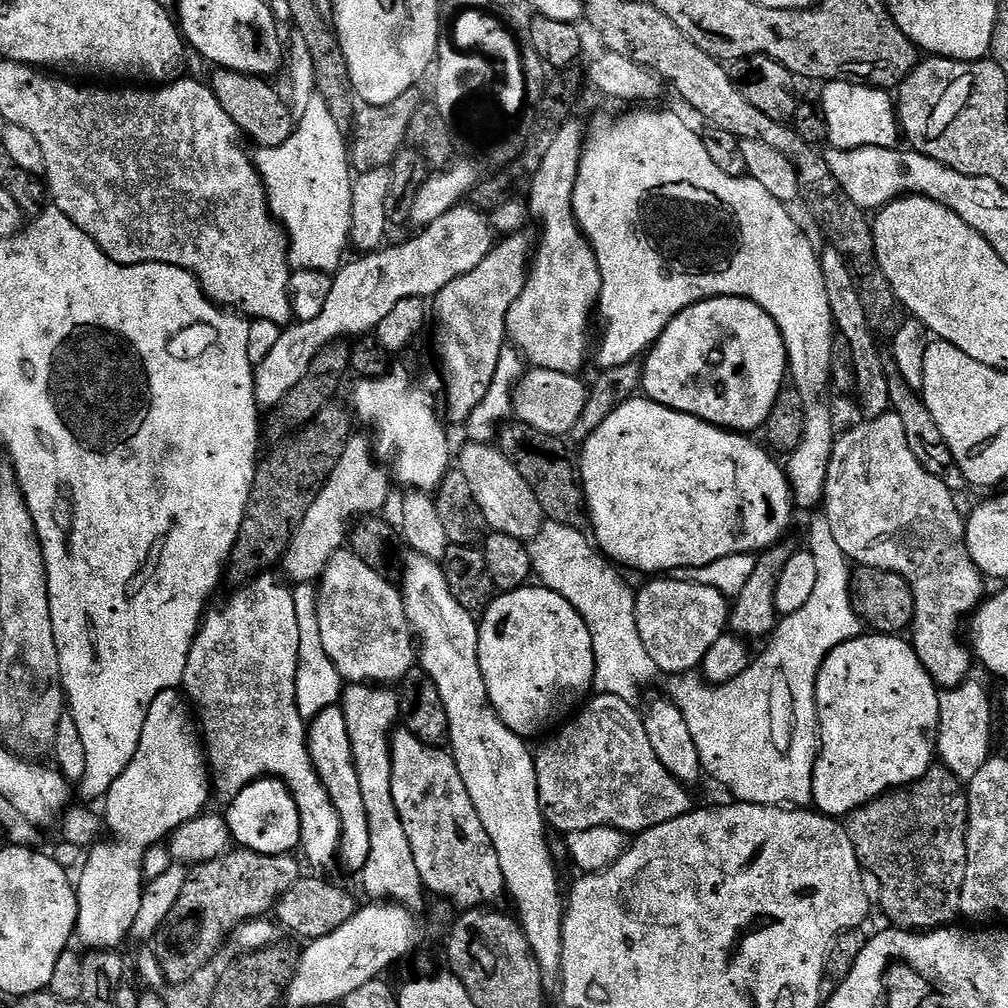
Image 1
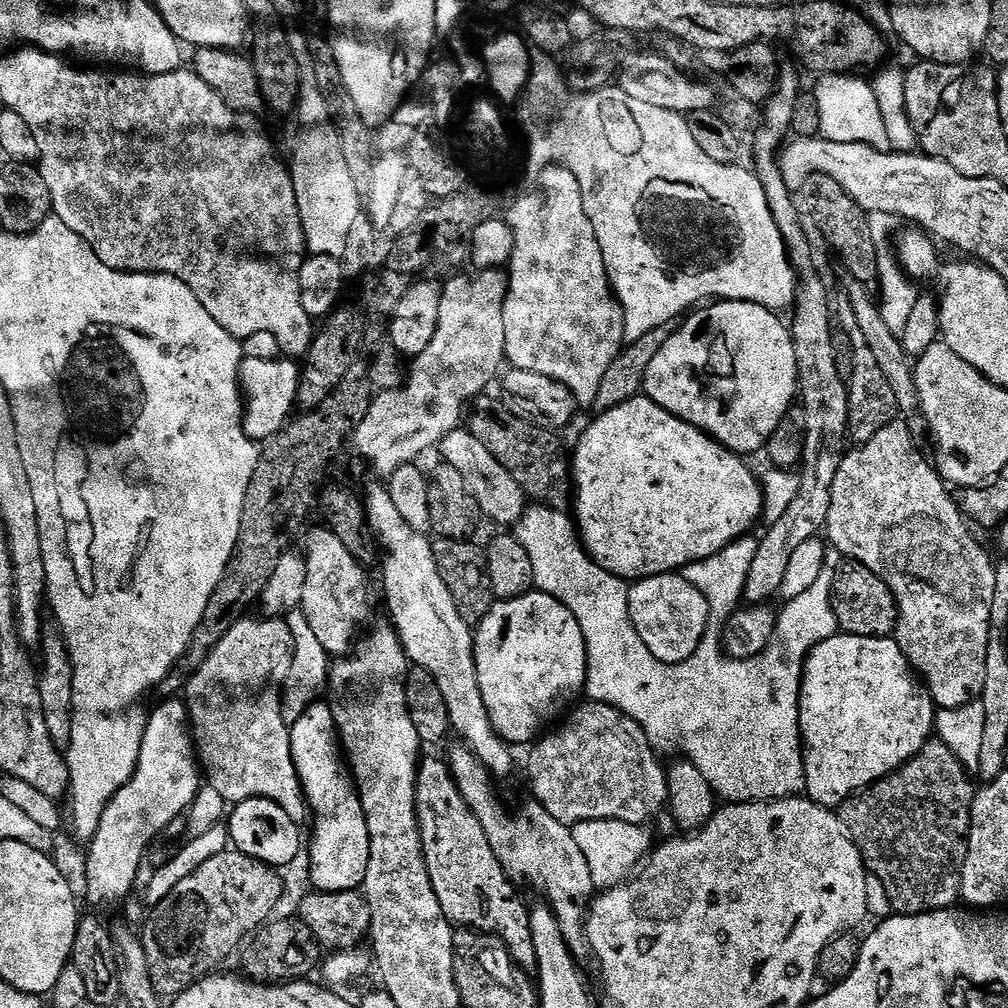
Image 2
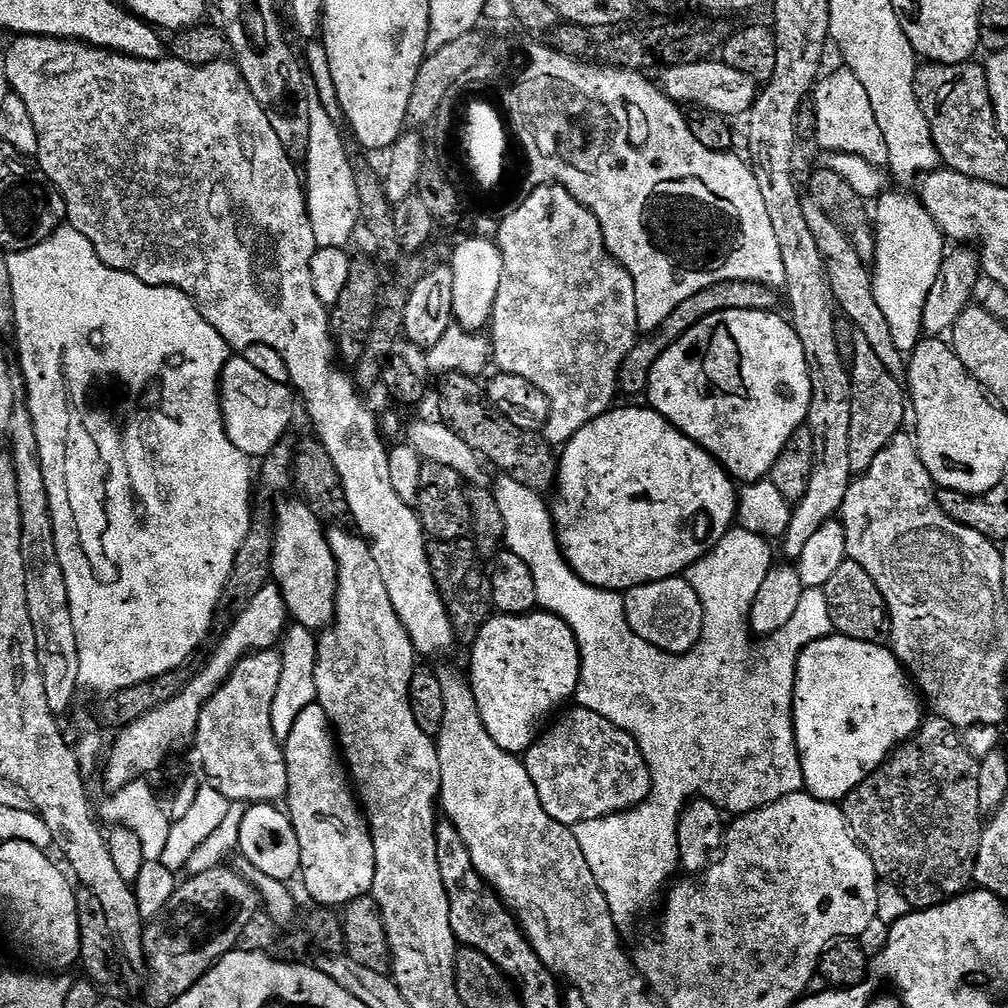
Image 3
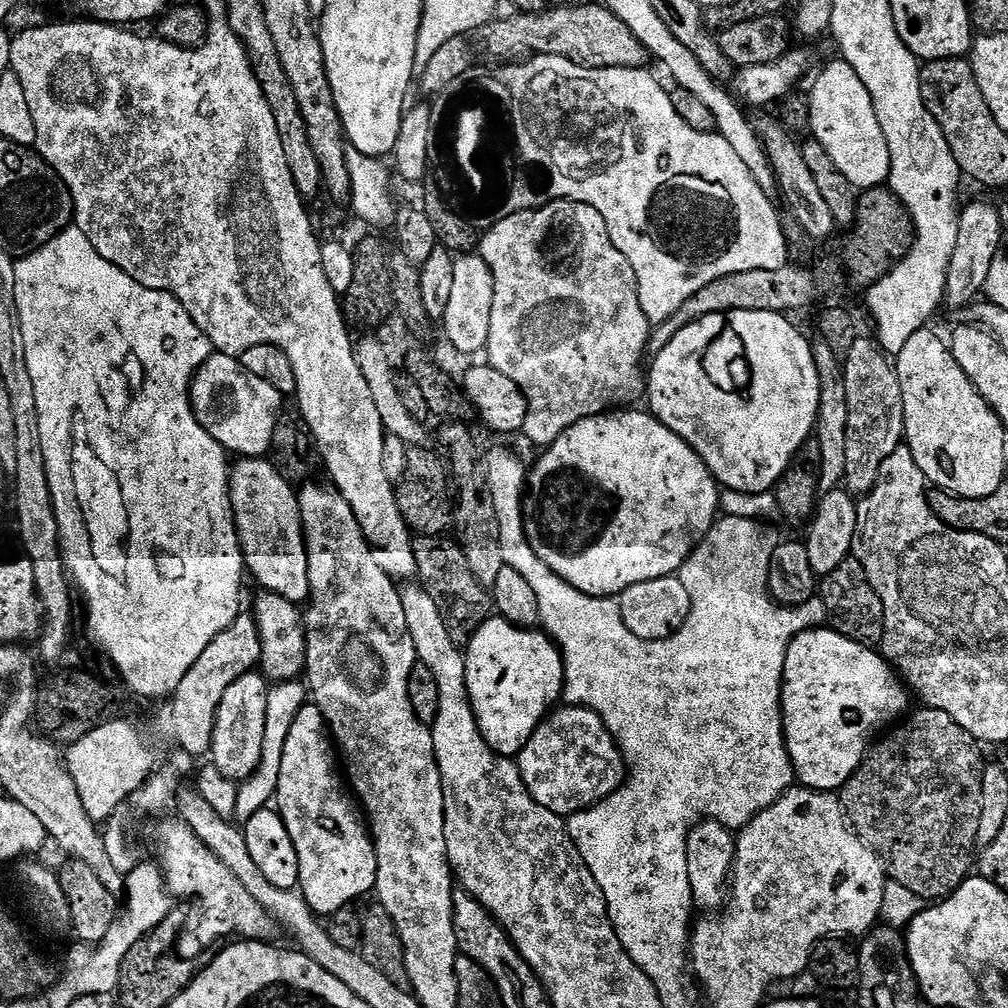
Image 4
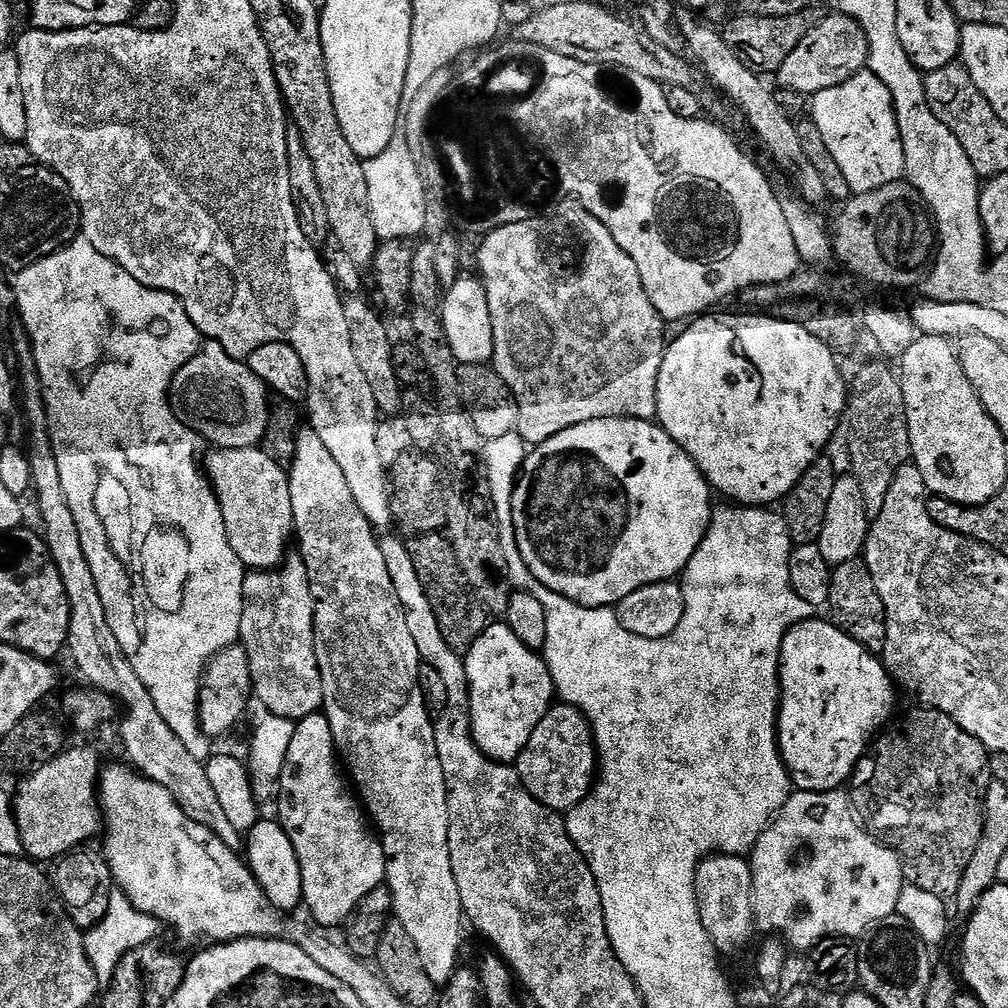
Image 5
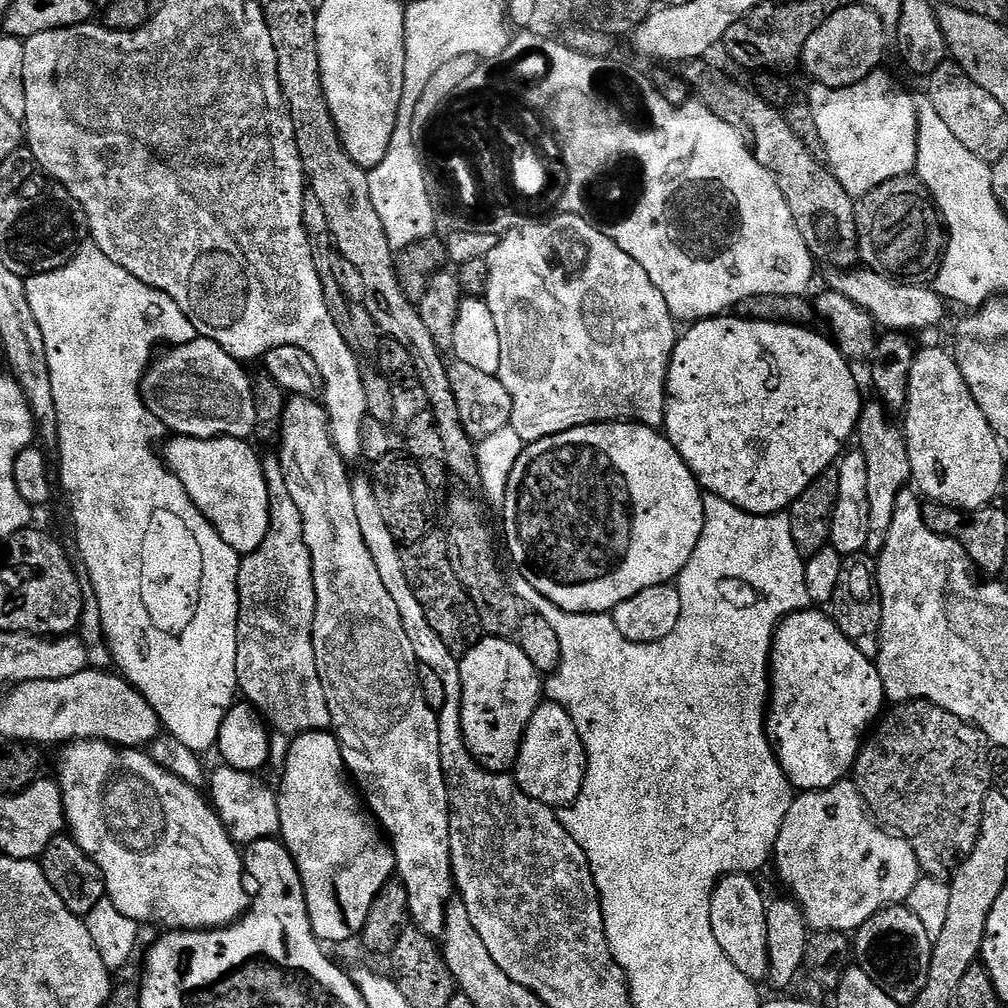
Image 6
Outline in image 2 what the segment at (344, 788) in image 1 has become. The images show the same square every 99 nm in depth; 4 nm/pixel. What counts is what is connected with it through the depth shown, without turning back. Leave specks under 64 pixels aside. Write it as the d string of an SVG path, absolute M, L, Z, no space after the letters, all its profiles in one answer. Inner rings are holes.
M317 702L311 704L300 717L290 724L292 730L292 753L294 754L294 766L298 770L300 785L304 791L305 801L310 809L311 815L316 816L316 825L312 828L312 849L308 852L308 872L312 875L311 887L317 892L354 892L363 885L366 878L366 866L370 866L370 826L366 826L366 814L362 810L360 793L356 791L356 781L353 780L351 771L346 763L346 757L342 751L340 737L336 730L334 714L326 702Z

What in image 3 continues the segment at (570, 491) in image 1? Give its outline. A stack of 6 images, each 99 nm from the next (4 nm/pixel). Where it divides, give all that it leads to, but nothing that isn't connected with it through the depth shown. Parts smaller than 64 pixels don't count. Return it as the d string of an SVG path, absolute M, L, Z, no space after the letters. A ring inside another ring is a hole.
M445 372L439 377L440 385L436 388L436 400L440 403L439 419L458 434L489 465L497 468L497 473L530 486L530 490L541 494L547 493L556 483L558 456L553 445L544 439L540 432L521 430L510 422L489 402L481 381L474 376L461 372Z

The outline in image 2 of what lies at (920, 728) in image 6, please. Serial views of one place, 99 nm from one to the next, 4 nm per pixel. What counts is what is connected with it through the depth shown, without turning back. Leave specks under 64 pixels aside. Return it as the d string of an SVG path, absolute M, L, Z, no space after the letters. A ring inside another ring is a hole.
M939 738L929 739L914 758L901 764L899 768L893 770L889 776L883 776L882 779L868 787L860 789L848 800L844 801L838 809L840 821L844 824L844 829L848 831L848 837L856 843L860 856L864 859L864 867L869 876L878 878L886 888L886 894L889 895L889 901L892 903L892 912L902 916L921 916L924 912L937 912L943 908L951 908L961 899L960 883L962 882L962 866L966 862L968 853L968 835L972 825L972 803L976 797L977 785L972 785L972 777L962 761L959 760L950 750L950 747L943 743Z

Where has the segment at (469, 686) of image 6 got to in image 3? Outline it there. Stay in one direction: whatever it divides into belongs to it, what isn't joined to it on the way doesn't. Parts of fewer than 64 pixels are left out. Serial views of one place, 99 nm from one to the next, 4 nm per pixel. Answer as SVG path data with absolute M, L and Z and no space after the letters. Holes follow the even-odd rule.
M533 610L524 616L496 614L484 623L471 648L470 683L474 702L478 702L478 714L482 714L482 726L486 726L490 738L494 738L502 750L513 754L527 752L536 737L541 735L540 723L559 704L575 697L580 681L580 647L574 638L574 630L566 626L561 616L543 610Z

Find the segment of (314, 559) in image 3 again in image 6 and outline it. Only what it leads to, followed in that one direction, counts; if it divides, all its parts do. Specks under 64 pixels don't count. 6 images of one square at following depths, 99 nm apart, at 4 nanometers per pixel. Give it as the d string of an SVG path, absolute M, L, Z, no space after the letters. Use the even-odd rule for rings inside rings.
M173 435L171 439L163 445L162 459L169 470L180 479L182 486L186 486L186 494L190 494L194 506L198 506L198 510L202 510L202 514L212 523L214 530L218 530L222 542L226 542L226 546L239 552L241 557L249 556L254 550L258 550L258 546L266 542L266 534L270 530L272 517L270 514L272 503L264 477L264 461L261 453L256 453L248 445L247 439L239 440L229 436L194 438Z

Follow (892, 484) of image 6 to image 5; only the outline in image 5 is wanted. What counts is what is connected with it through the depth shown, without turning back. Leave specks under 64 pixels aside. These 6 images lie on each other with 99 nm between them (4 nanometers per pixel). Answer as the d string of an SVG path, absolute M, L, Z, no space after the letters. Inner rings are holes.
M870 362L851 377L845 405L844 431L850 458L850 472L862 489L867 516L875 519L882 512L894 474L911 461L909 422L899 377L882 362Z

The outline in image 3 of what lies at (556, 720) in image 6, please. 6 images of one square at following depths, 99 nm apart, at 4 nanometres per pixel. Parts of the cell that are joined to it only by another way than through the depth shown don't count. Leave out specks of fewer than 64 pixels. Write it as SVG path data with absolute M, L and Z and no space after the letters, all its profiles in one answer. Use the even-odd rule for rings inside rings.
M579 706L573 709L573 712L566 713L549 732L547 729L537 736L536 741L522 756L530 774L530 782L534 782L534 790L538 790L542 810L546 810L550 818L569 826L630 810L641 804L652 789L650 770L646 766L646 758L642 758L642 750L638 750L638 742L634 742L634 738L626 734L626 730L614 726L614 722L606 722L602 714L594 714L594 710Z

